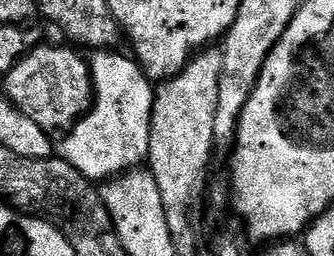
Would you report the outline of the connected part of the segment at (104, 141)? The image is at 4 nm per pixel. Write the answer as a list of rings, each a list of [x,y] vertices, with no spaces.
[[[96,51],[91,54],[94,102],[87,116],[63,138],[63,160],[71,163],[93,183],[119,178],[143,166],[148,160],[152,142],[153,82],[131,56],[123,57],[116,52],[120,51]]]

